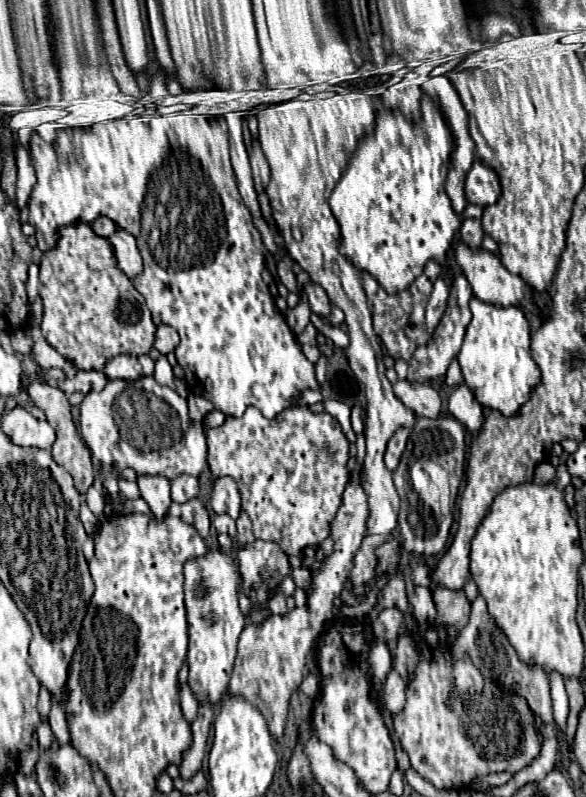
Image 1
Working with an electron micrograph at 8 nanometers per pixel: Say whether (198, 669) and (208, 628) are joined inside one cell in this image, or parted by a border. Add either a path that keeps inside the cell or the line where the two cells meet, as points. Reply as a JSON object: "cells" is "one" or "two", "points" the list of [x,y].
{"cells":"one","points":[[207,667]]}

